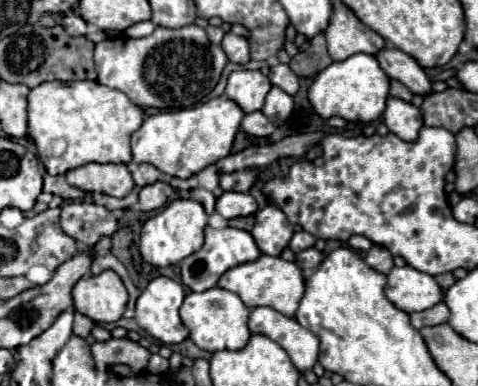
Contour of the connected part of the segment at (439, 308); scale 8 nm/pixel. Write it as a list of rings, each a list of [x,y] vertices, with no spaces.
[[[444,302],[428,308],[428,310],[422,310],[422,312],[412,312],[410,314],[410,320],[412,320],[412,326],[414,328],[424,328],[424,326],[438,326],[438,324],[444,324],[450,316],[450,310]]]

